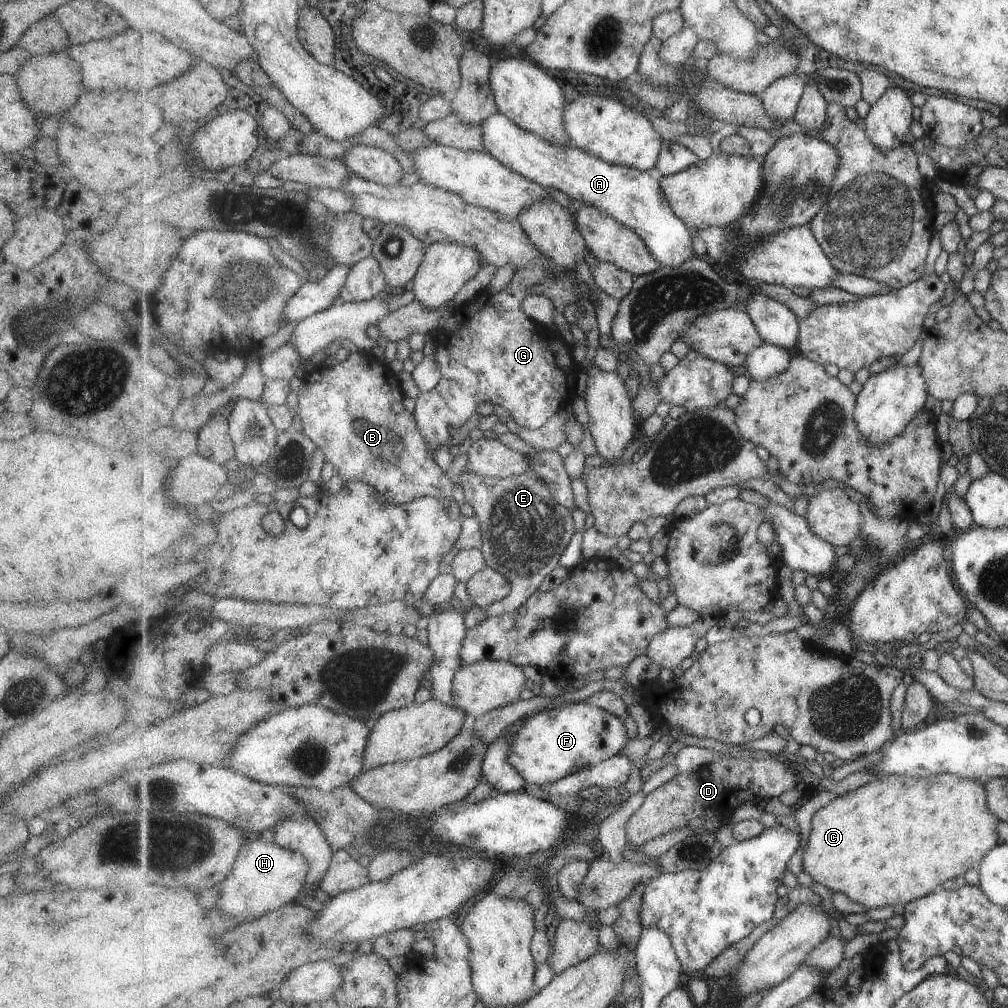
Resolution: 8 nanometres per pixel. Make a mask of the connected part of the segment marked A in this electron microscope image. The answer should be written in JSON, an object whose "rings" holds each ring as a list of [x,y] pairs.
{"rings":[[[495,113],[482,123],[484,130],[485,151],[498,158],[505,166],[511,167],[515,172],[565,193],[570,199],[578,199],[585,204],[599,208],[600,211],[610,214],[614,219],[632,228],[646,242],[655,258],[662,262],[662,266],[679,266],[688,258],[693,257],[693,234],[691,228],[678,217],[671,208],[670,200],[663,192],[659,174],[655,171],[642,171],[635,167],[605,162],[602,158],[588,153],[582,148],[569,145],[556,145],[536,132],[525,130],[514,123],[507,115]]]}

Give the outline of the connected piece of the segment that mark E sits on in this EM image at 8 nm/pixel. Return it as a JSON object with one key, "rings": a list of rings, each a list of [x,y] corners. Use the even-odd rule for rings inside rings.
{"rings":[[[465,469],[458,476],[458,484],[464,488],[466,502],[473,508],[475,518],[478,519],[481,526],[484,543],[480,549],[487,557],[488,566],[506,576],[512,586],[511,594],[508,597],[485,608],[478,609],[478,614],[483,619],[515,612],[538,592],[545,576],[549,572],[553,572],[560,564],[562,554],[566,552],[571,539],[576,533],[573,512],[555,498],[554,492],[543,479],[537,478],[531,473],[493,478],[487,475],[473,474],[473,472]]]}

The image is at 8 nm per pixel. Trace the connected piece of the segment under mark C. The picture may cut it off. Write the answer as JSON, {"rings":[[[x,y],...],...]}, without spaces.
{"rings":[[[951,773],[936,774],[927,778],[903,775],[889,776],[889,778],[874,780],[854,791],[836,796],[828,805],[821,807],[813,815],[810,836],[807,845],[803,848],[802,870],[807,872],[814,882],[826,886],[835,894],[843,892],[850,900],[868,906],[870,909],[877,906],[887,906],[887,904],[901,906],[940,890],[940,886],[945,880],[955,878],[955,876],[963,876],[966,870],[979,864],[987,852],[999,844],[997,831],[995,831],[998,822],[995,814],[988,809],[987,792],[981,781],[961,778],[959,775]]]}

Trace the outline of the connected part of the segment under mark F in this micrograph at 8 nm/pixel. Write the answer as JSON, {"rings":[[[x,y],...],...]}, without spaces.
{"rings":[[[571,701],[521,720],[510,740],[508,761],[523,775],[528,787],[536,789],[619,755],[629,739],[618,716],[587,701]]]}

